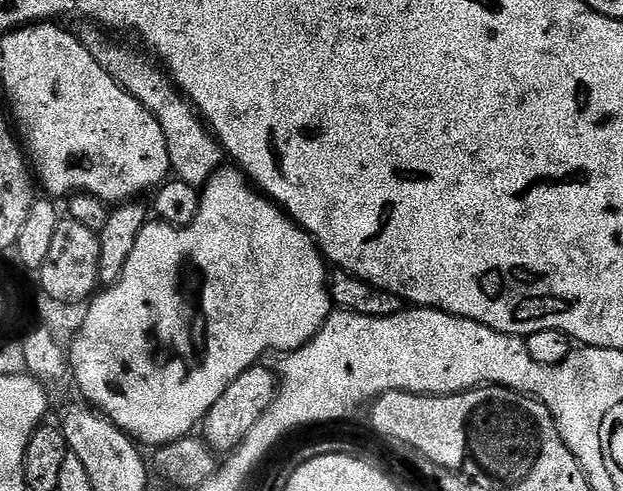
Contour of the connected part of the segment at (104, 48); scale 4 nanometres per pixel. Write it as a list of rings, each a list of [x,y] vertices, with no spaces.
[[[93,31],[97,32],[84,33],[83,39],[91,55],[99,62],[99,66],[103,66],[103,70],[107,70],[107,74],[111,74],[111,78],[115,78],[115,82],[119,82],[119,86],[123,86],[123,90],[127,90],[127,94],[131,94],[131,98],[135,98],[143,107],[151,110],[151,114],[157,119],[159,126],[163,126],[163,138],[167,140],[167,154],[172,175],[188,184],[204,186],[223,164],[223,149],[217,143],[213,133],[209,131],[205,121],[201,119],[193,105],[177,91],[168,75],[148,55],[142,54],[140,51],[137,53],[133,48],[124,48],[121,44],[112,44],[108,40],[110,37],[104,31]]]

